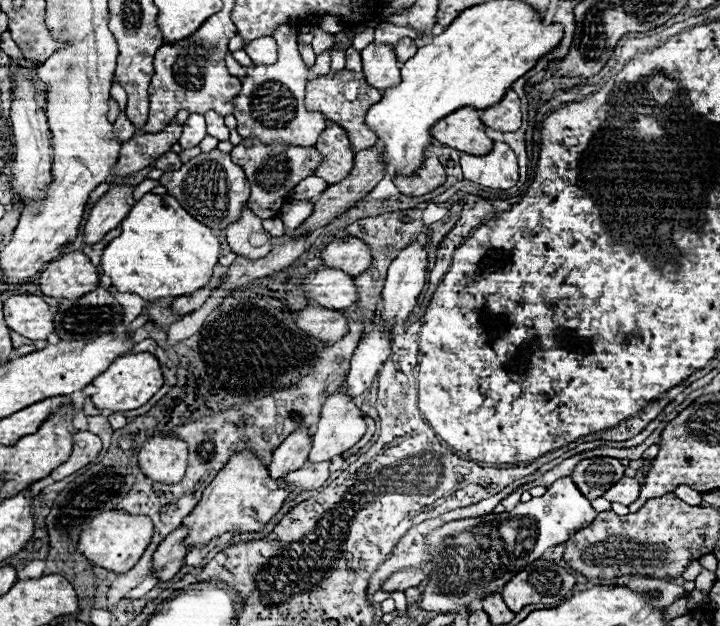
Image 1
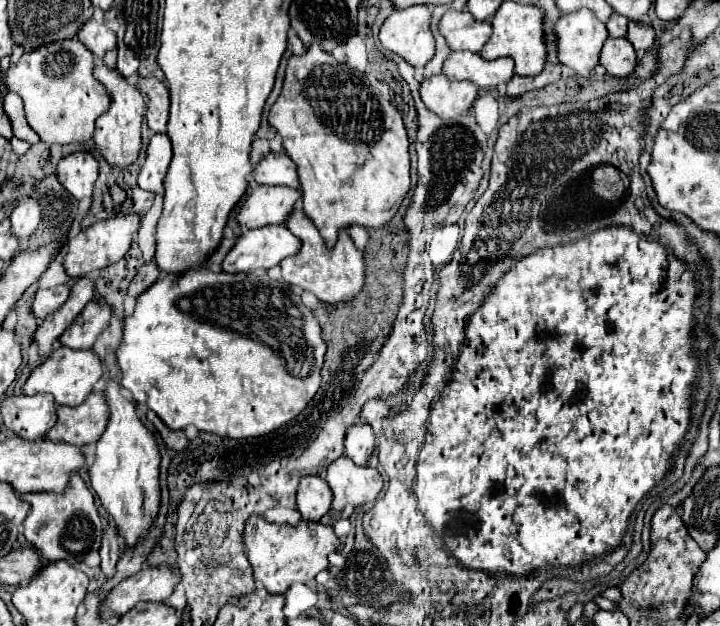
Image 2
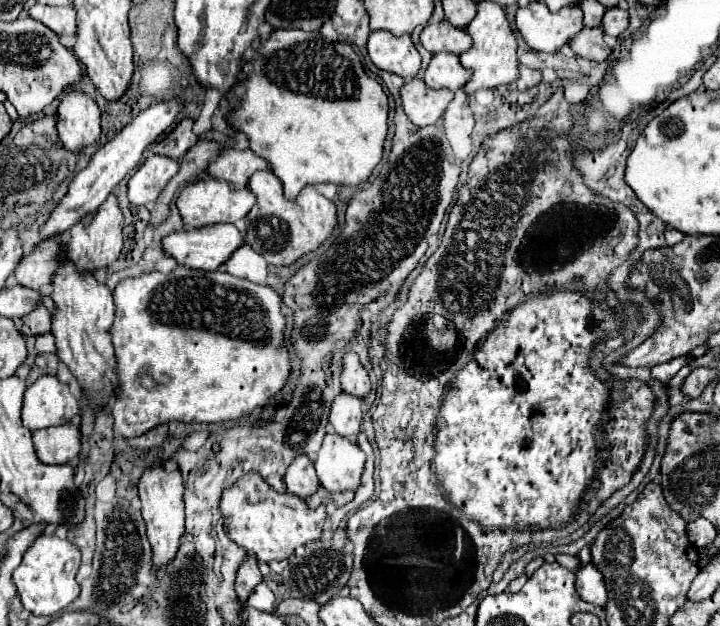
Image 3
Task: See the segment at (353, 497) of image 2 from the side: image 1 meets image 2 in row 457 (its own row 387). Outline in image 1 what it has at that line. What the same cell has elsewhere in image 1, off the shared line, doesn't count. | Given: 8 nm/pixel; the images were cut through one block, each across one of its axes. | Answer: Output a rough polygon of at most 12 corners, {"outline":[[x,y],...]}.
{"outline":[[340,386],[322,408],[308,462],[328,462],[366,432]]}

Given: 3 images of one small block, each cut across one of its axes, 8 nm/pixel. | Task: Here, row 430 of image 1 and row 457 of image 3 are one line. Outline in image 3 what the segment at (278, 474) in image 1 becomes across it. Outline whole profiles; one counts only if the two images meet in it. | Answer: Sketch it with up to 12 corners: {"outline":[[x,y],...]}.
{"outline":[[294,458],[284,474],[288,492],[306,498],[320,482],[312,460]]}

